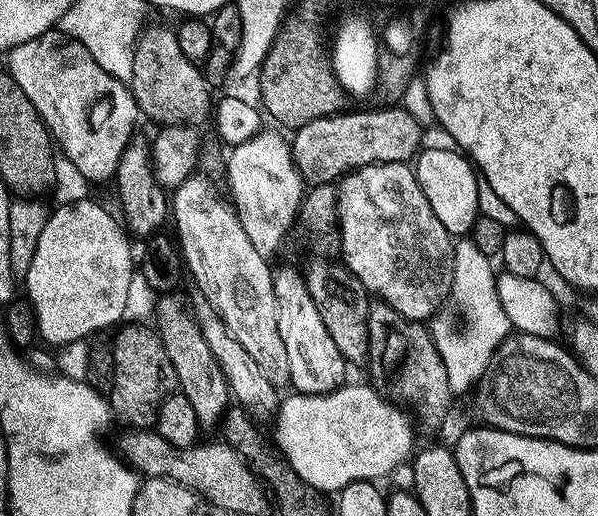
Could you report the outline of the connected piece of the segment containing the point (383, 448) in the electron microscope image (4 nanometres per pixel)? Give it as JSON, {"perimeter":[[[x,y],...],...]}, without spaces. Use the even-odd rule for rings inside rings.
{"perimeter":[[[343,384],[331,394],[291,393],[291,398],[281,399],[273,419],[274,438],[279,446],[277,449],[284,455],[285,462],[296,471],[300,480],[323,492],[342,491],[354,481],[379,480],[378,478],[384,477],[385,474],[392,473],[406,457],[407,461],[416,450],[415,423],[401,405],[387,400],[381,393],[378,395],[370,386],[350,385]]]}

